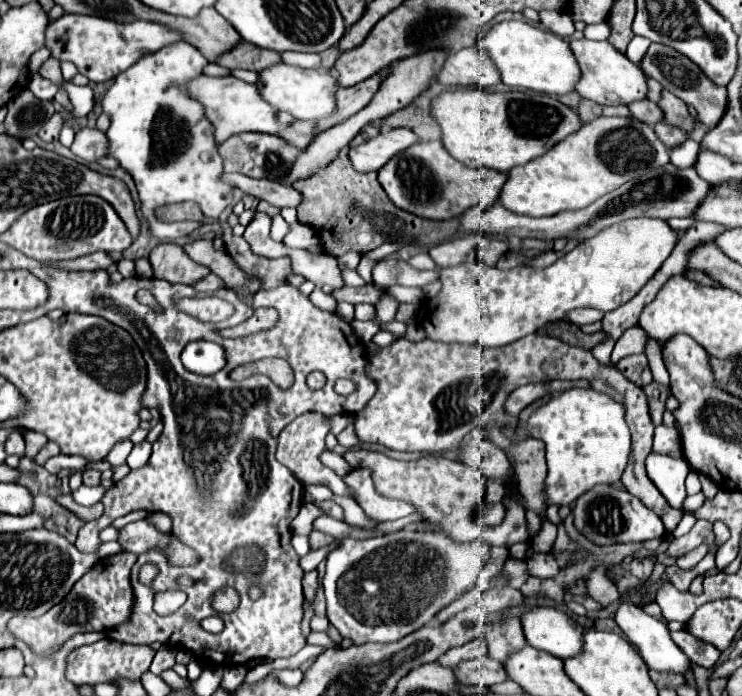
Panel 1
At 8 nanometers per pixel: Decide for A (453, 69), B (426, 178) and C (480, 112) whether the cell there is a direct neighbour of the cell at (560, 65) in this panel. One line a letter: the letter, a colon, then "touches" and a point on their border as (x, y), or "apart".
A: touches (490, 62)
B: apart
C: touches (531, 90)

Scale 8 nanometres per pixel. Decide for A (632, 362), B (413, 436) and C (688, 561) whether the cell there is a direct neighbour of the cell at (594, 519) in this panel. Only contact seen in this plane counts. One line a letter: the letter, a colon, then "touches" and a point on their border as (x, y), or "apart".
A: apart
B: touches (646, 506)
C: apart

